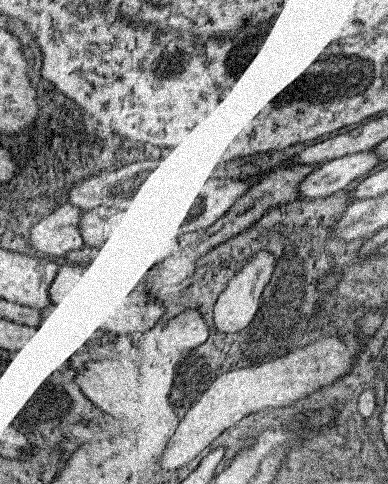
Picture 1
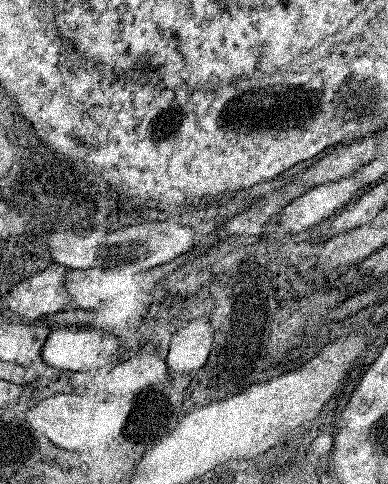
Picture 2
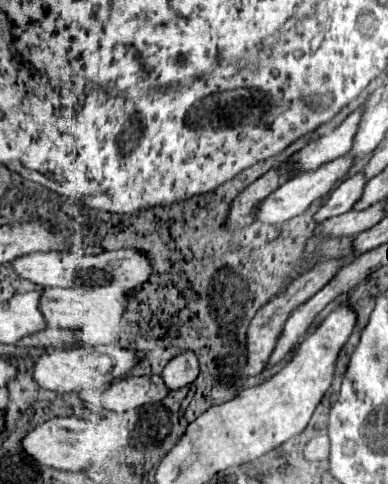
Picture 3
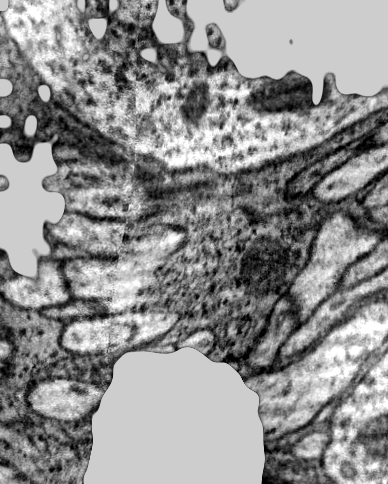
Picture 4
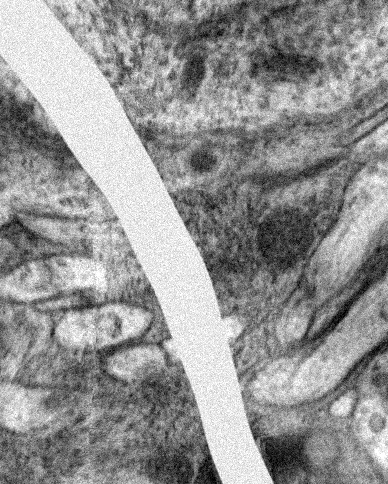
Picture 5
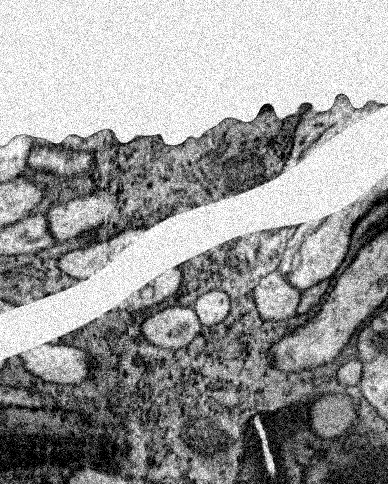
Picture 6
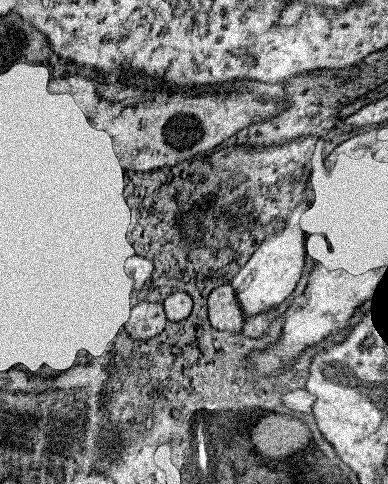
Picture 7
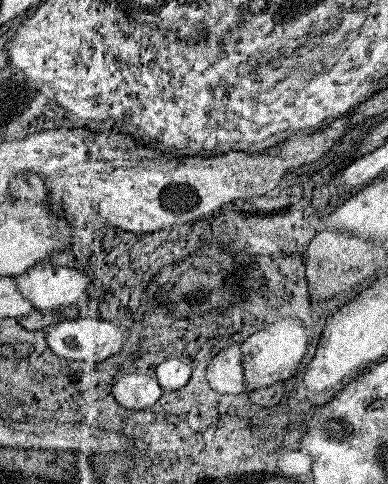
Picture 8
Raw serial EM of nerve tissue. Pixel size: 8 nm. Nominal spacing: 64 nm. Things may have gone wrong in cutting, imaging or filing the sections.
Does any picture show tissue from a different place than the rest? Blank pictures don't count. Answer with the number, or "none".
none

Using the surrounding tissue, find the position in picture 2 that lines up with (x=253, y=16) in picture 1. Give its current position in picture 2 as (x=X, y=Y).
(x=244, y=74)

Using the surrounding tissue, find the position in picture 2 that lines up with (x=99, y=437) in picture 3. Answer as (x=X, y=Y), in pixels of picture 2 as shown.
(x=96, y=419)

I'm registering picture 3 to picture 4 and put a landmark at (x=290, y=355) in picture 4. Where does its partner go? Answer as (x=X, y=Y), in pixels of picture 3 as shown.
(x=270, y=370)

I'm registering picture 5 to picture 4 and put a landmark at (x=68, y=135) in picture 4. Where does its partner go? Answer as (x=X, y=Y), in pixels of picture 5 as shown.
(x=27, y=148)

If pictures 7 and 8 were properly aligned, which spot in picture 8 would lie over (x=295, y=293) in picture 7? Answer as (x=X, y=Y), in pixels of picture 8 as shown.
(x=307, y=356)

